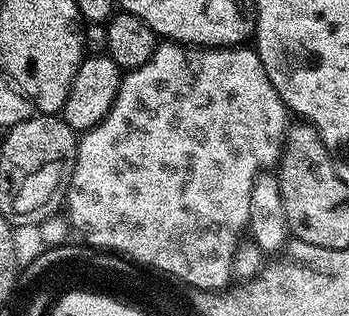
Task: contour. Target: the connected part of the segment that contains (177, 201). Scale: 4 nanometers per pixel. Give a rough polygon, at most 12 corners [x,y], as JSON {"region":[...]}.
{"region":[[166,40],[78,140],[68,221],[231,285],[288,129],[257,49]]}

